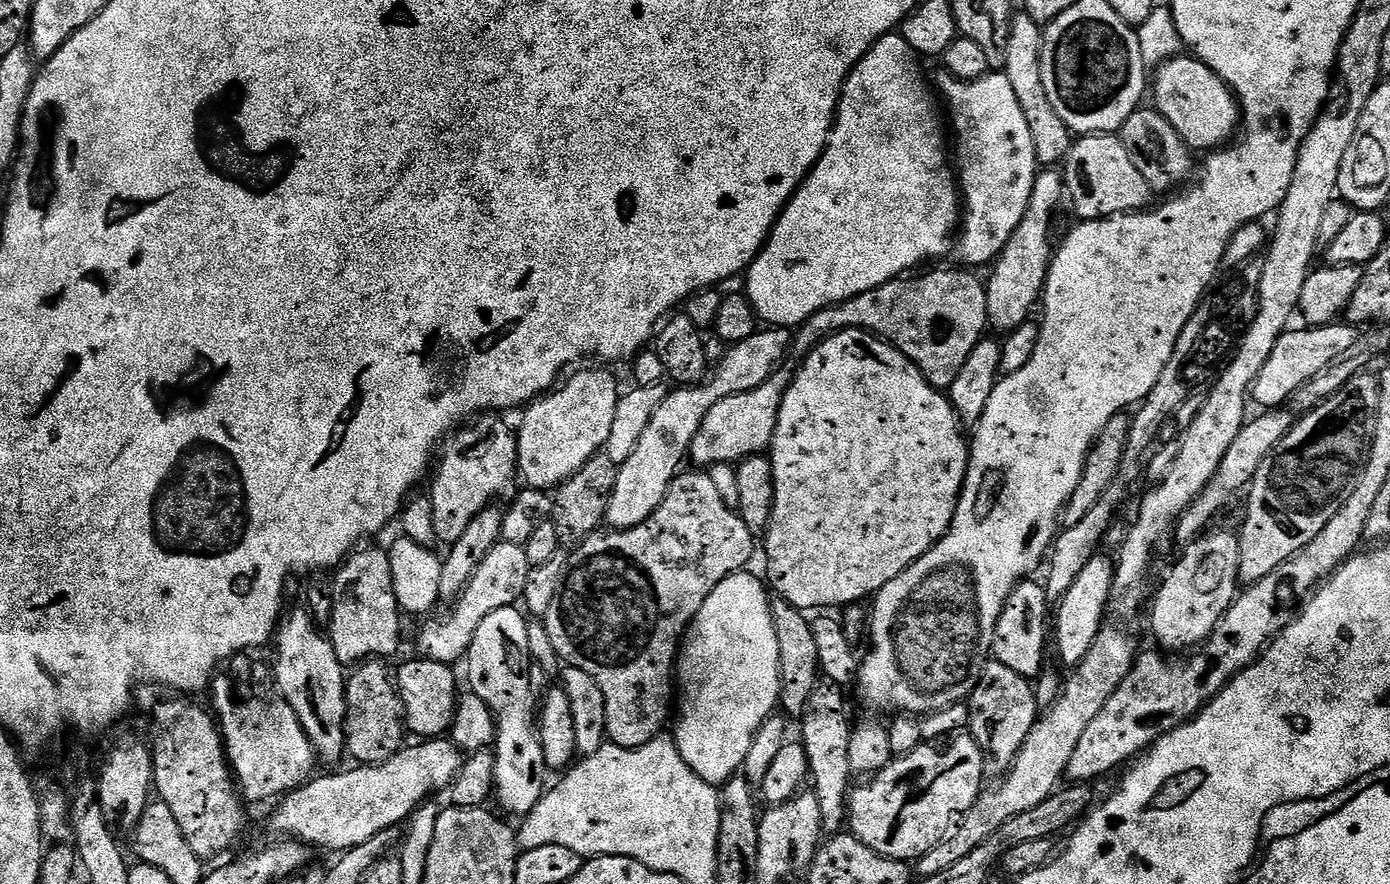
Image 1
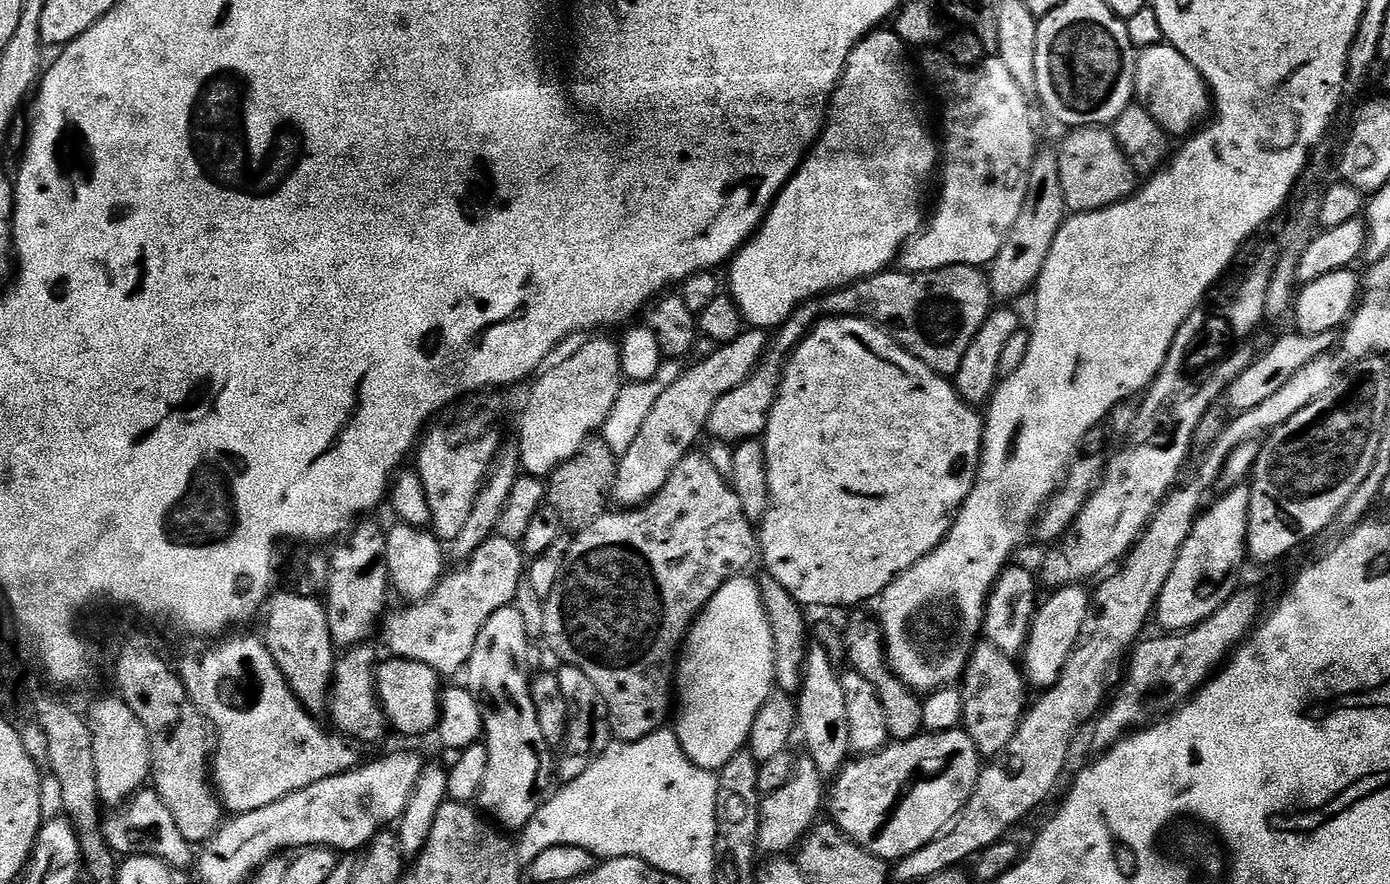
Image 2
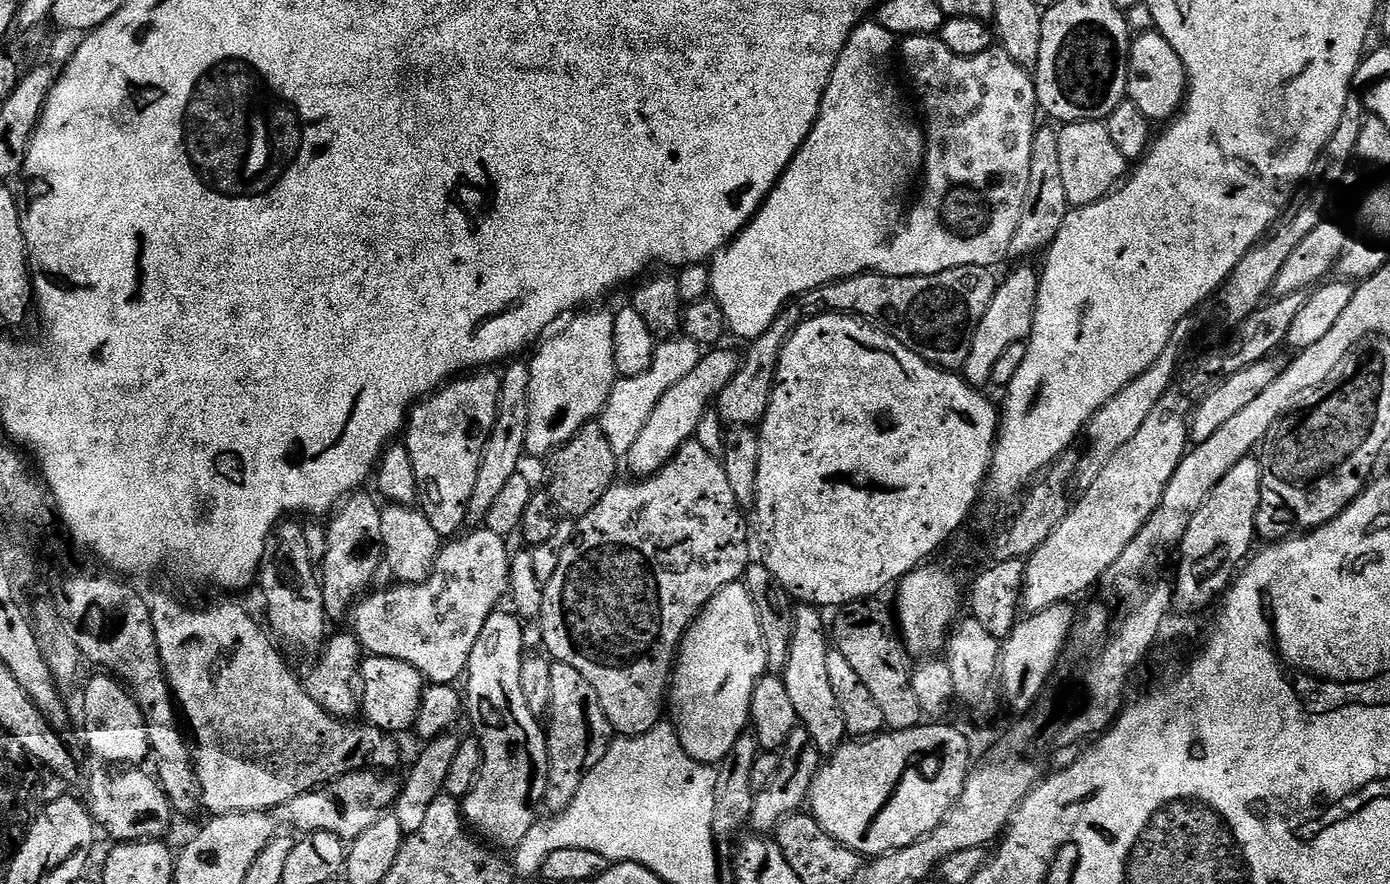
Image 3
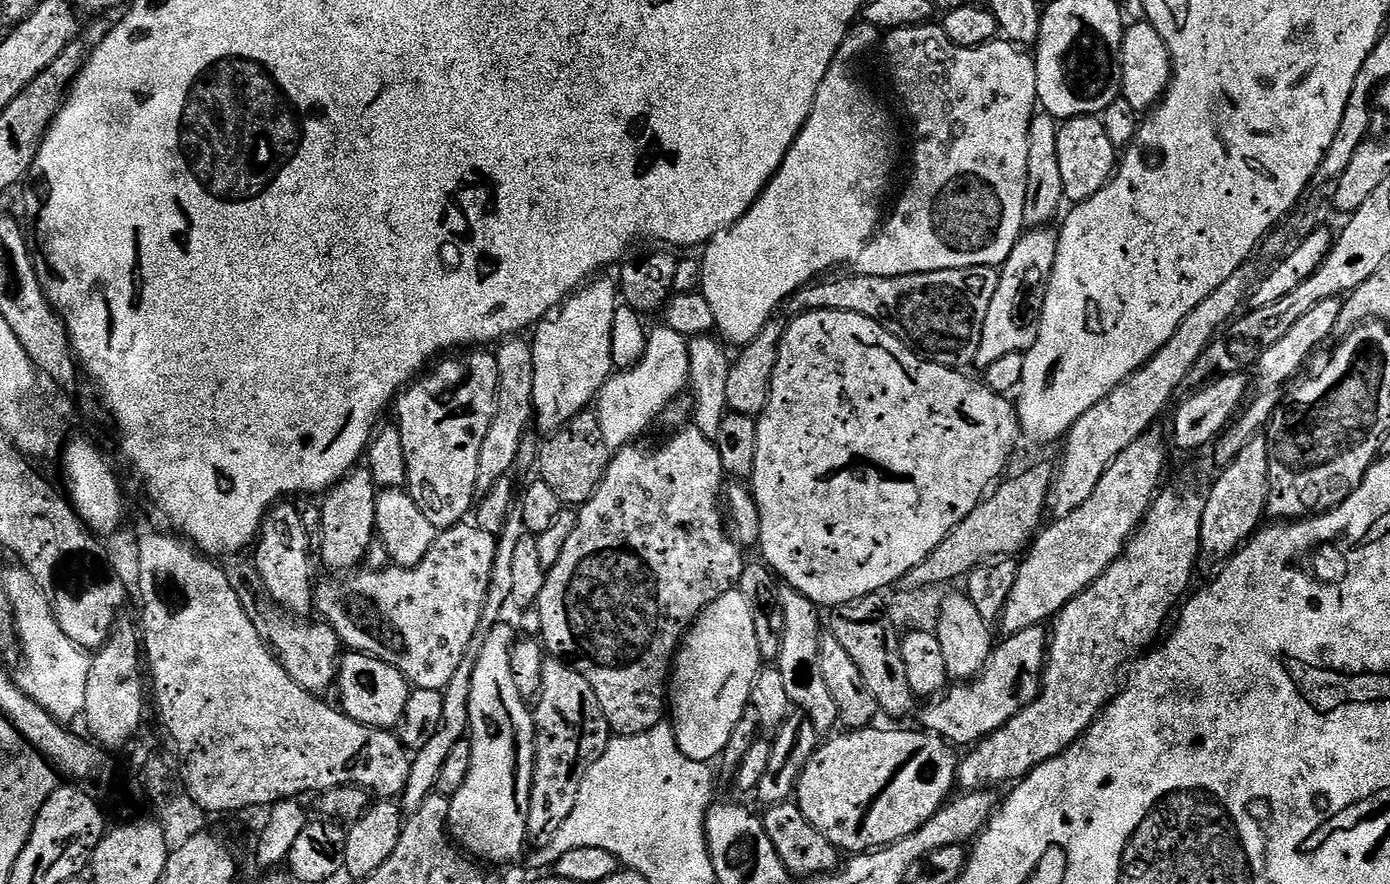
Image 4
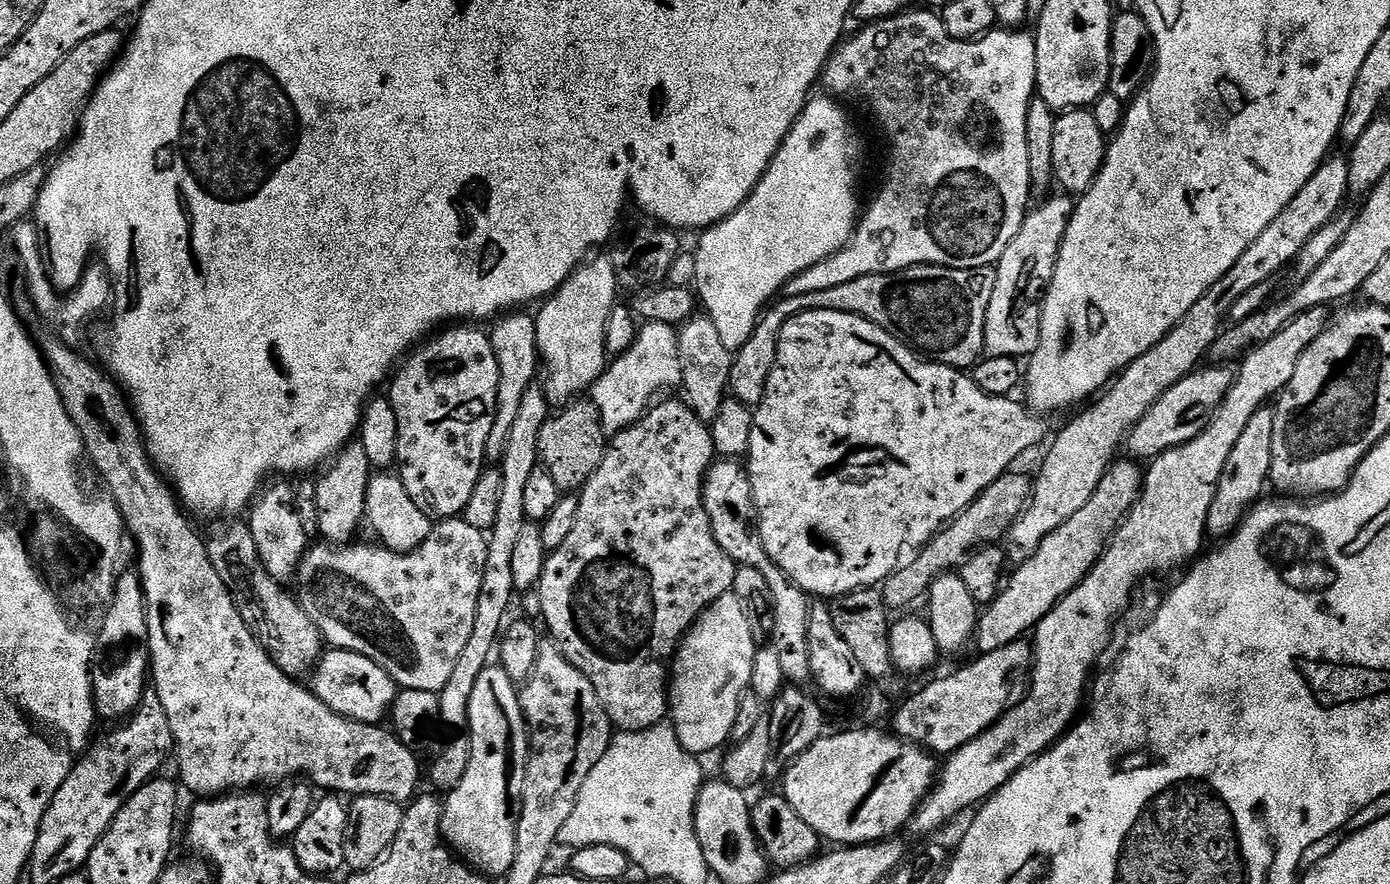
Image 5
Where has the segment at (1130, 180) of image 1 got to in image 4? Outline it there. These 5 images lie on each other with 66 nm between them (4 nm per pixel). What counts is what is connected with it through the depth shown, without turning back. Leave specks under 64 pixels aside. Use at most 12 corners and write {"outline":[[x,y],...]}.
{"outline":[[1094,116],[1057,130],[1065,199],[1089,200],[1112,179],[1118,150]]}

